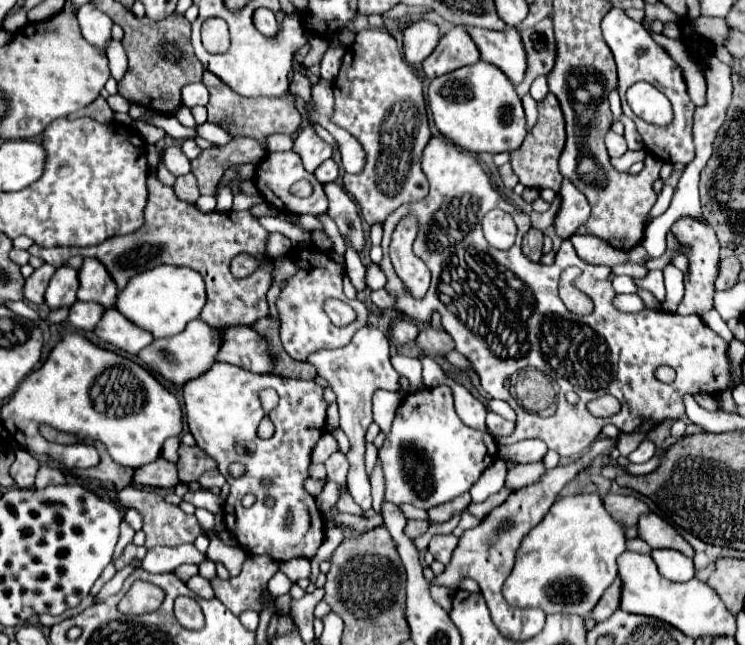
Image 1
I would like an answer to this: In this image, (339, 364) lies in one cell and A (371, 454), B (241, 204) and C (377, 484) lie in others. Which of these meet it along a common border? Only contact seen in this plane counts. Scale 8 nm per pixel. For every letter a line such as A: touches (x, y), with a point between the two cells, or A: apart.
A: touches (364, 461)
B: apart
C: touches (370, 492)

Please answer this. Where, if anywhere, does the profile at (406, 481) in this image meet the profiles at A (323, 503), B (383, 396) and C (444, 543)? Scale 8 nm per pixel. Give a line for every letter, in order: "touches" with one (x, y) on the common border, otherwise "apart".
A: apart
B: touches (393, 418)
C: apart

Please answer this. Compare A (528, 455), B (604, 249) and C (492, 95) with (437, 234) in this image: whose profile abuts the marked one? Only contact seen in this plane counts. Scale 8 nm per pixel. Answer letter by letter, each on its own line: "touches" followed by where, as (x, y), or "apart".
A: touches (525, 439)
B: touches (583, 259)
C: touches (459, 148)

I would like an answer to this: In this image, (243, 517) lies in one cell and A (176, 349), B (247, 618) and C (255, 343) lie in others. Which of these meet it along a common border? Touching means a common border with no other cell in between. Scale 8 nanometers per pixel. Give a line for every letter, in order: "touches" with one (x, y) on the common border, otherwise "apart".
A: touches (199, 375)
B: apart
C: touches (241, 367)

